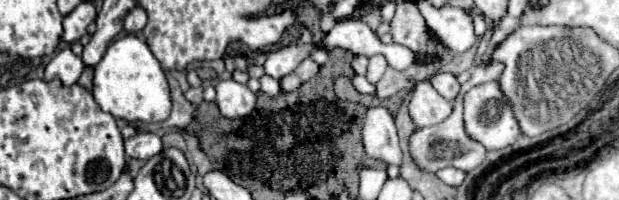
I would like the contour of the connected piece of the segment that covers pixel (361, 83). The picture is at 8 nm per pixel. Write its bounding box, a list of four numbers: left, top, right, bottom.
[352,75,376,95]

